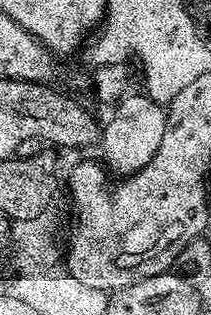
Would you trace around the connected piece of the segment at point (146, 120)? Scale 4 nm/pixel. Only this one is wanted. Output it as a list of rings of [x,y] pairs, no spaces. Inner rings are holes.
[[[131,93],[120,100],[109,121],[102,126],[99,133],[99,148],[103,153],[102,162],[112,173],[119,177],[133,175],[143,169],[155,157],[159,144],[166,133],[167,113],[162,104],[155,102],[148,94]]]

